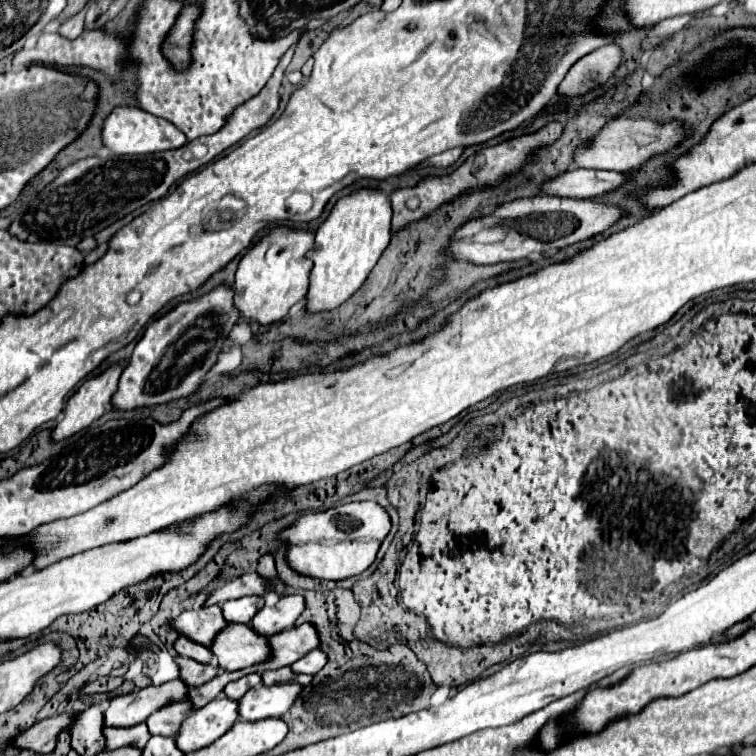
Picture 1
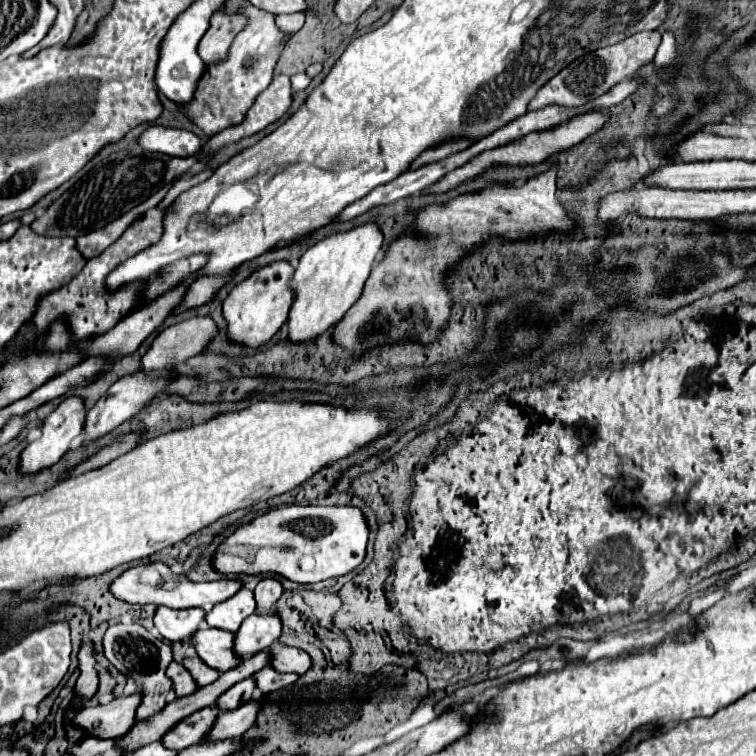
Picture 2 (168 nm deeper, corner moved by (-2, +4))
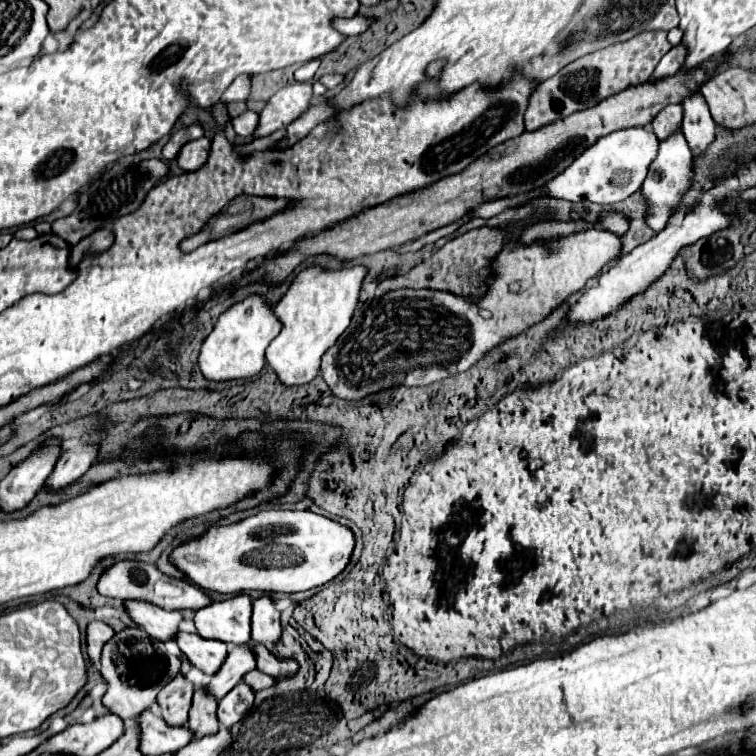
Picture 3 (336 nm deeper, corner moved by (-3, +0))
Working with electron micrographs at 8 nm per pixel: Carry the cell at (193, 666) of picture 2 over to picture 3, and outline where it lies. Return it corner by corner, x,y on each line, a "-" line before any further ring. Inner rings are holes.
198,686
194,692
190,720
188,720
188,726
194,730
194,736
214,734
220,728
220,722
216,718
216,708
218,708
218,700
210,696
204,686

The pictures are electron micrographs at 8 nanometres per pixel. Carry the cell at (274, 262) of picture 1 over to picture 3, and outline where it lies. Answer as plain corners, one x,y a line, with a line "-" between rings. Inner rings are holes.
252,294
230,306
216,322
200,350
200,370
208,380
236,380
258,374
264,368
264,354
270,340
280,332
282,322
274,314
274,306
262,296

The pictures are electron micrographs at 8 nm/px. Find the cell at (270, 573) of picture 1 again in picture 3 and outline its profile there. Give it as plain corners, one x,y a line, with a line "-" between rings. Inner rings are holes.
266,594
256,598
252,612
252,640
258,644
272,644
274,640
278,640
280,632
282,626
276,602

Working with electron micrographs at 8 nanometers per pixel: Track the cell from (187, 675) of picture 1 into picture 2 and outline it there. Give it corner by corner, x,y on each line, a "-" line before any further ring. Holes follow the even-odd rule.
171,662
171,664
169,664
167,676
169,676
171,682
173,682
173,690
175,690
175,696
177,696
177,698
189,696
189,694
193,694
193,692
197,690
191,674
189,674
181,664
177,664
177,662

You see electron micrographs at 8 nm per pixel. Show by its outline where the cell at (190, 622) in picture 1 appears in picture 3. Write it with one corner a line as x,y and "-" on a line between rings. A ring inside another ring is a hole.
138,600
126,602
126,610
136,624
144,626
150,636
154,636
162,642
166,642
178,634
178,624
182,622
180,612
162,610
154,604
146,604
146,602
138,602

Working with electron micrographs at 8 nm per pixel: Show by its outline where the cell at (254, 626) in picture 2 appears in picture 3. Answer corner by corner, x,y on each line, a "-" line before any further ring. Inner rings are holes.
250,642
232,646
226,662
208,682
208,686
206,686
208,694
212,694
220,700
222,696
226,696
226,692
230,692
244,678
246,672
250,672
254,668
256,668
256,654
254,654
254,646

